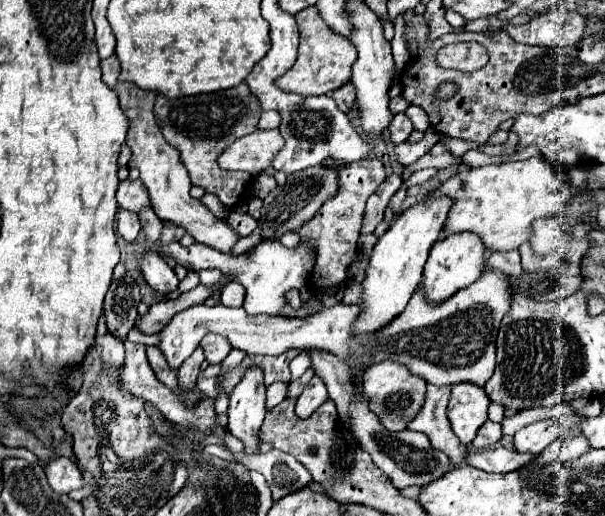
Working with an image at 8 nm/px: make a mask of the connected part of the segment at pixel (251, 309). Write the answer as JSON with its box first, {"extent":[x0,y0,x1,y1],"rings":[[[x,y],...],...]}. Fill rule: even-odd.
{"extent":[157,241,315,315],"rings":[[[261,241],[249,253],[239,257],[221,253],[201,243],[193,243],[191,247],[183,247],[181,243],[167,243],[159,245],[157,249],[161,255],[175,259],[175,263],[183,265],[187,271],[201,271],[201,269],[221,269],[223,273],[233,273],[235,279],[245,287],[245,311],[251,315],[277,315],[285,305],[285,293],[289,289],[301,289],[307,283],[307,277],[315,265],[315,247],[313,241],[301,241],[293,249],[283,247],[279,241]]]}

